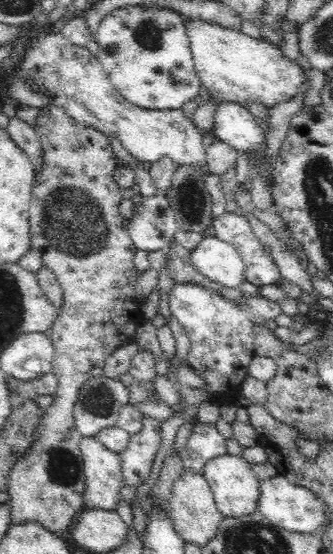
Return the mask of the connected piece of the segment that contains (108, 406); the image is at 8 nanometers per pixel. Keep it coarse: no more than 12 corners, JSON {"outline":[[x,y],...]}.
{"outline":[[87,379],[73,409],[82,438],[116,426],[129,392],[117,379]]}

